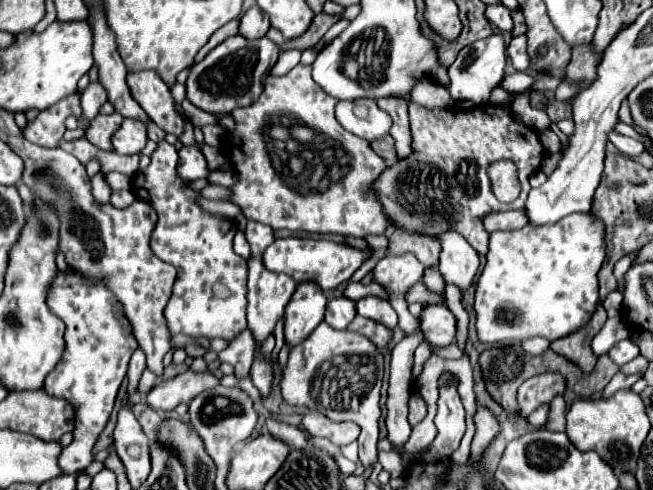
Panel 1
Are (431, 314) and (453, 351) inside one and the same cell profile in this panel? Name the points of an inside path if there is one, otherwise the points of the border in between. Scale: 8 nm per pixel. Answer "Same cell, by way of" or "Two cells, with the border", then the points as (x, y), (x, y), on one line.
Two cells, with the border (423, 337), (434, 347), (446, 347), (455, 341)

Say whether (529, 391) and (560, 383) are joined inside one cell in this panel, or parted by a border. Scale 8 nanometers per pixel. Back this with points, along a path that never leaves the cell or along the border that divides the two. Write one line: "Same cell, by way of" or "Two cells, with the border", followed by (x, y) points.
Same cell, by way of (550, 379)

